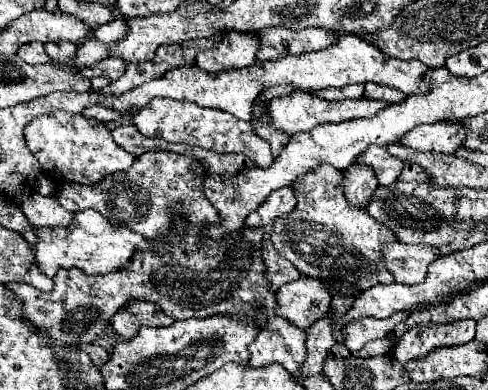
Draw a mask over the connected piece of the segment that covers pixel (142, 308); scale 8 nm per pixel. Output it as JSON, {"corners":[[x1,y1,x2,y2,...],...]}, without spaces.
{"corners":[[139,300,129,302,127,310,121,310,111,318,111,326,123,338,131,338,131,330,137,330,139,326,169,326,173,322,175,320,167,316,157,304]]}

